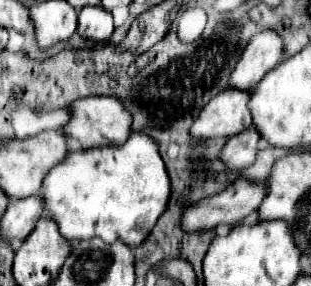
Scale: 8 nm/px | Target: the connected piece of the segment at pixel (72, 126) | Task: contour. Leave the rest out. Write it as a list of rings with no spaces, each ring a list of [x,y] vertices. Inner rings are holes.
[[[87,97],[81,101],[75,101],[71,107],[71,121],[63,127],[63,133],[71,139],[77,139],[83,149],[97,147],[97,145],[123,145],[127,137],[133,133],[131,129],[131,113],[127,113],[127,107],[119,97]]]

